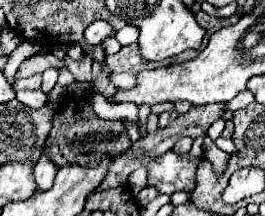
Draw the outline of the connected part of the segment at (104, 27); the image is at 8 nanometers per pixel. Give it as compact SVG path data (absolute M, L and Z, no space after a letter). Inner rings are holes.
M96 20L86 28L84 38L91 45L99 45L106 38L114 37L115 34L116 31L108 22Z

